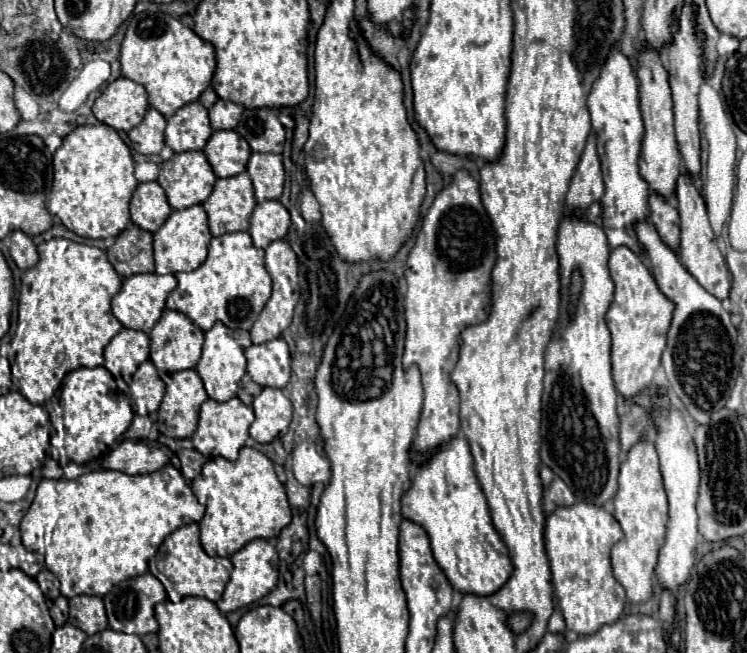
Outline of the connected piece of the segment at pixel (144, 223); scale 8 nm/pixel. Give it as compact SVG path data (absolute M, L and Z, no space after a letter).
M158 182L138 184L130 200L130 214L136 226L148 232L156 232L166 222L170 212L172 208Z

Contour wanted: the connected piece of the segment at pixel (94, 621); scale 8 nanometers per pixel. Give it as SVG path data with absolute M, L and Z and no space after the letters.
M74 596L70 604L70 624L84 630L86 634L96 634L108 628L104 602L100 596Z

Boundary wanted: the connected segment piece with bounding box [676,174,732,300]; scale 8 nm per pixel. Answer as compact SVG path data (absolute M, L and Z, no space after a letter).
M680 176L678 186L676 186L676 206L680 212L680 230L682 230L682 246L680 246L680 262L684 264L684 268L696 278L696 282L708 290L712 296L716 296L718 300L726 300L730 294L730 272L726 270L726 262L722 252L718 250L716 244L716 236L708 224L708 214L706 214L706 206L704 200L700 196L698 186L694 184L694 180L690 180L690 176Z

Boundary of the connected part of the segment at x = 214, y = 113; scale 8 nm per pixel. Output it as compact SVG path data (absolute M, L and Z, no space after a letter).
M218 100L210 108L210 122L214 130L232 130L236 128L238 120L242 114L242 106L228 102L228 100Z

